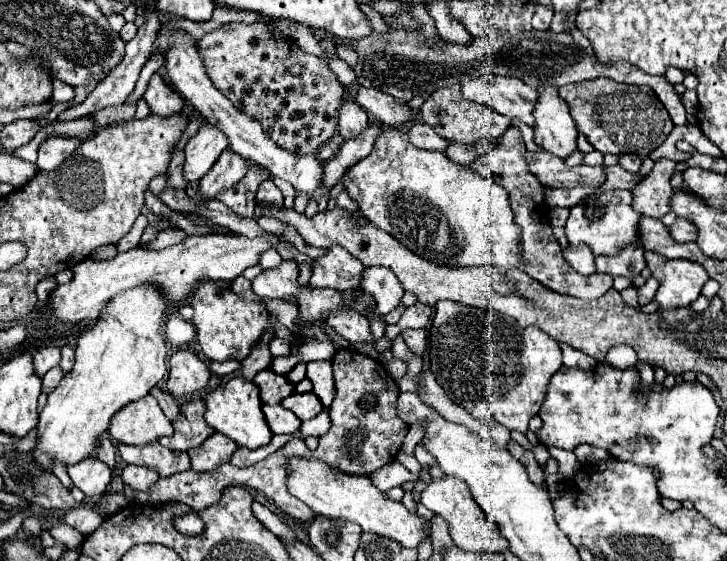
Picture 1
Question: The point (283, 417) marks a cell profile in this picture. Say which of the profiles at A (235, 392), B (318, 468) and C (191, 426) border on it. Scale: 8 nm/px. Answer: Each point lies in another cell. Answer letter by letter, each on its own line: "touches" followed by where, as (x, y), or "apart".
A: touches (265, 420)
B: apart
C: apart

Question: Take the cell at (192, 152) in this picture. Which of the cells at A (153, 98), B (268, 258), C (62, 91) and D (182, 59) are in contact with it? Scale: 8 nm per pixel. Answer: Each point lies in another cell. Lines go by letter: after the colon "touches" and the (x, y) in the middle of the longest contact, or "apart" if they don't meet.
A: apart
B: apart
C: apart
D: touches (219, 130)

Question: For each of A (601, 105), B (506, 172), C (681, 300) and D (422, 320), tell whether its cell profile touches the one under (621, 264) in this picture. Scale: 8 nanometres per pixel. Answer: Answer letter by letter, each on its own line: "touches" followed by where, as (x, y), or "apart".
A: apart
B: touches (605, 272)
C: touches (645, 258)
D: apart

